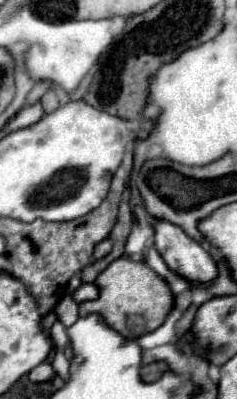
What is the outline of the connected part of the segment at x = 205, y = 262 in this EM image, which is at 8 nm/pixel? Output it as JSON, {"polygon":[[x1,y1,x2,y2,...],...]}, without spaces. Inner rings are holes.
{"polygon":[[168,221,156,225,154,247,172,271,192,283,212,283,218,277,218,265,210,251]]}

